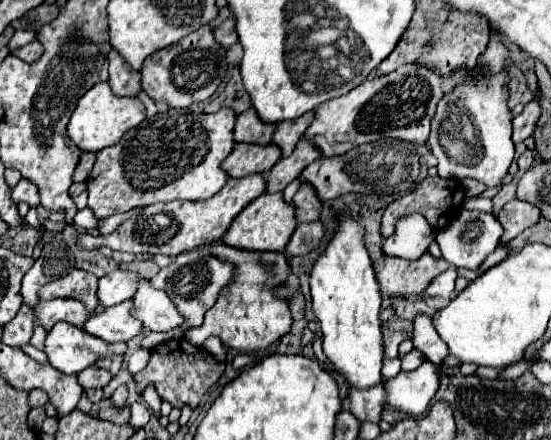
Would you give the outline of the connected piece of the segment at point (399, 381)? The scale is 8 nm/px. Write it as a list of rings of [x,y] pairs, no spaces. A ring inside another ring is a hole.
[[[448,356],[441,365],[431,363],[429,359],[415,371],[401,371],[397,377],[387,379],[385,385],[385,407],[393,407],[417,417],[423,415],[429,401],[437,393],[441,369],[460,365],[459,359]]]

